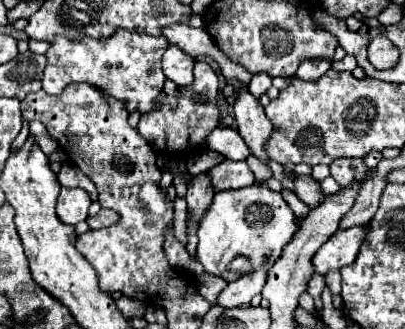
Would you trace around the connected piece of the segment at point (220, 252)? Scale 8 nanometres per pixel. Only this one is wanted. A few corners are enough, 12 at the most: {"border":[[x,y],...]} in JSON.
{"border":[[259,183],[217,191],[197,261],[235,281],[275,261],[295,215]]}

